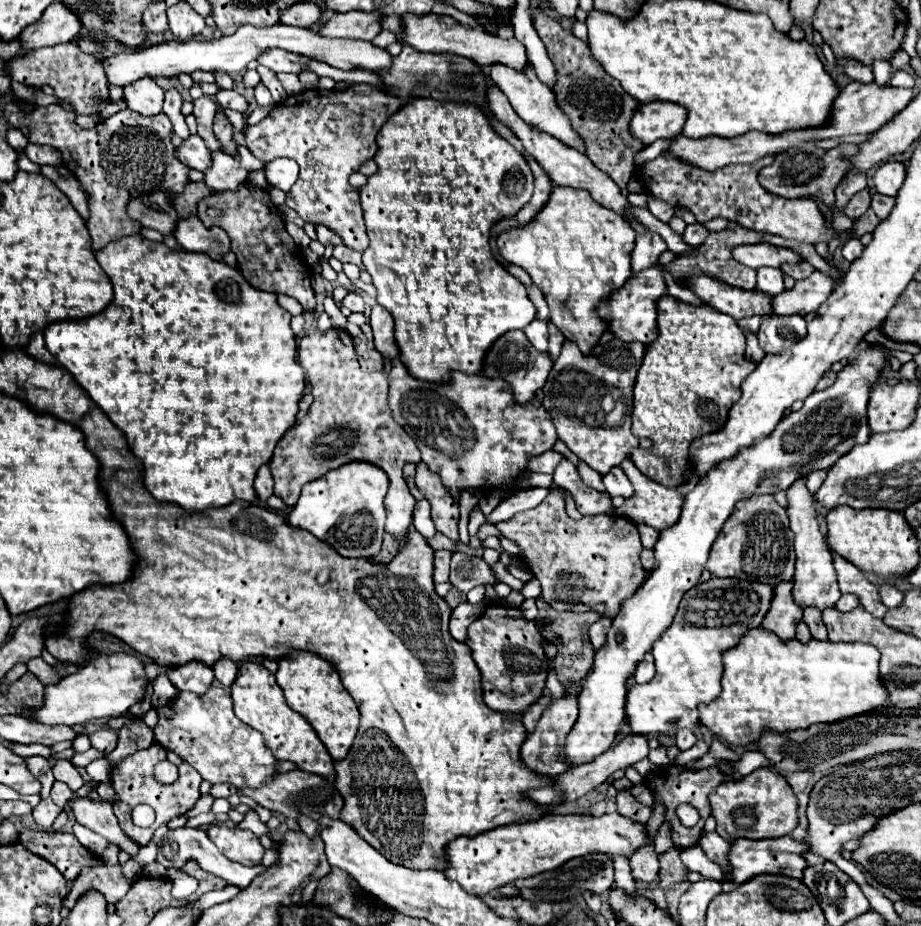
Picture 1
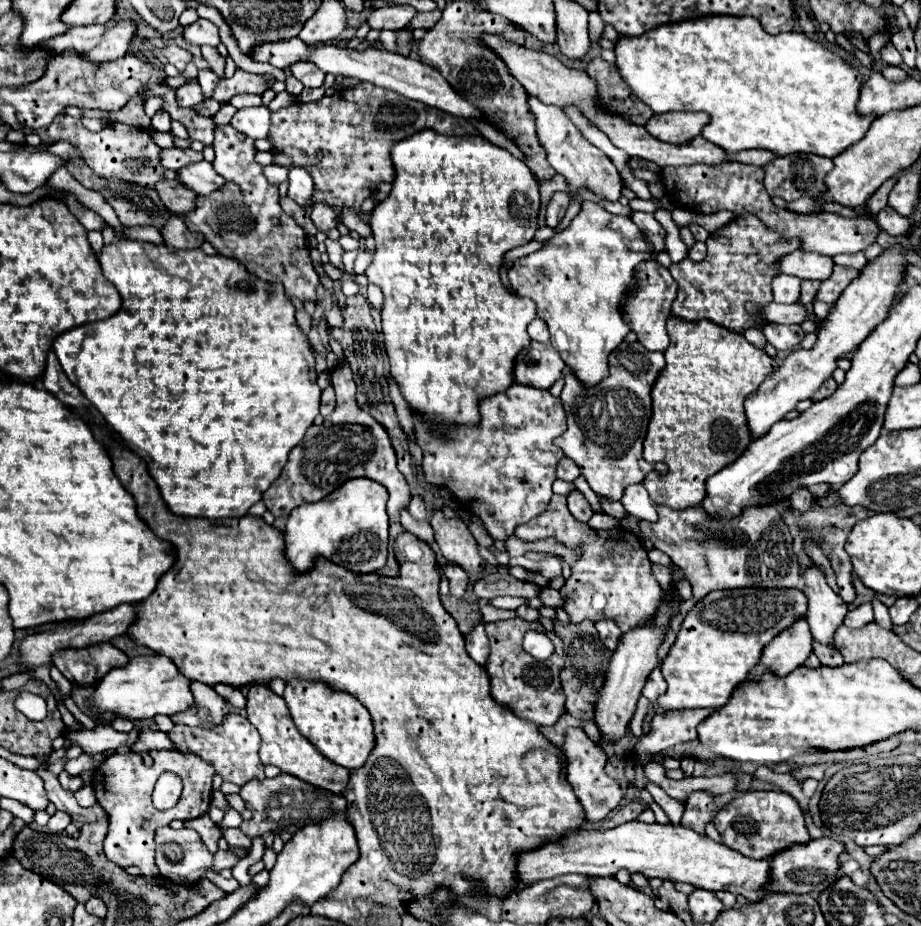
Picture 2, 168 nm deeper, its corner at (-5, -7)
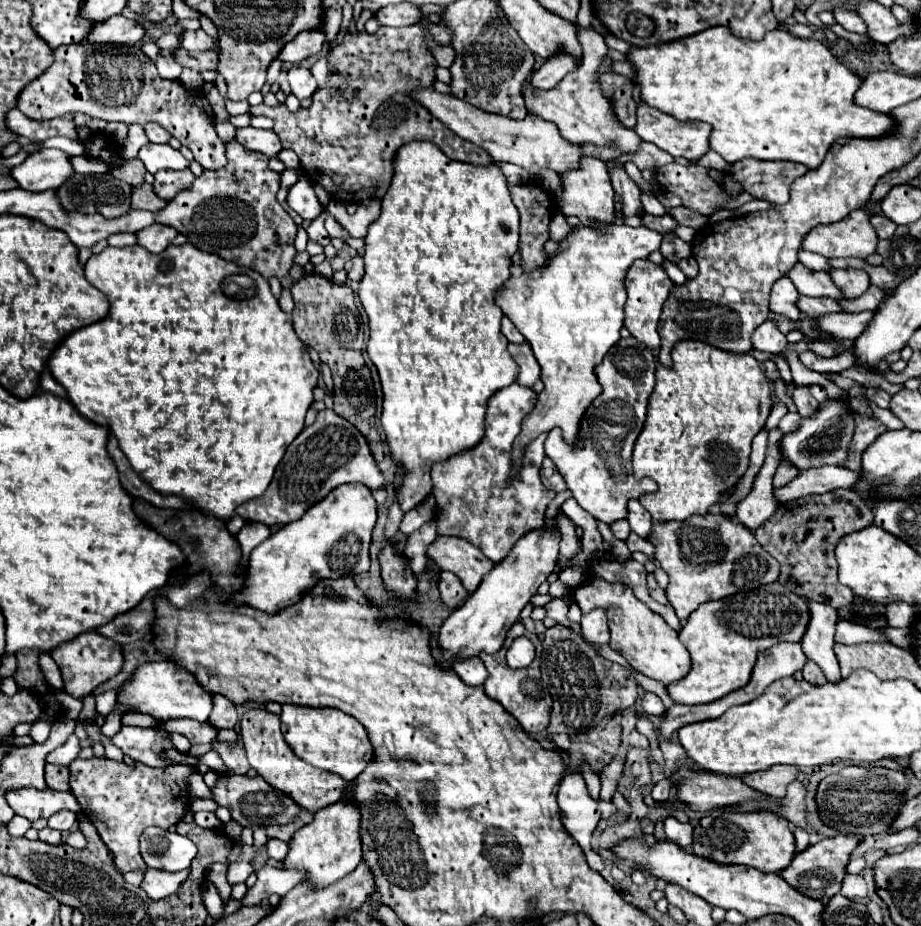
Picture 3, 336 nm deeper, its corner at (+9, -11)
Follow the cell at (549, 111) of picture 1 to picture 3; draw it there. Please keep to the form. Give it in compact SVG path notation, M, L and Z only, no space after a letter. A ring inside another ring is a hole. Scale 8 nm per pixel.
M586 156L578 170L570 170L560 174L564 182L564 192L558 202L560 210L566 216L578 216L584 226L594 226L598 222L612 224L616 218L616 206L614 206L614 188L606 170L606 164L594 156Z

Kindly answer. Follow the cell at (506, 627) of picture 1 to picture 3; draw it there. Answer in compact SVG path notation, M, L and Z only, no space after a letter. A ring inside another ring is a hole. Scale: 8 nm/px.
M516 622L512 626L512 630L508 632L508 638L502 646L500 652L496 654L480 654L480 660L484 662L486 670L488 670L488 680L484 682L484 690L486 694L492 698L492 700L498 700L522 726L522 730L526 734L536 734L536 732L542 732L548 728L548 722L550 722L550 710L552 710L552 696L548 692L548 688L542 684L542 678L540 678L540 668L538 668L538 658L528 666L528 668L522 668L522 670L512 670L508 668L506 664L506 646L508 646L508 640L514 640L518 636L526 636L534 646L536 646L536 652L540 654L542 652L542 644L538 640L536 634L530 634L522 622Z

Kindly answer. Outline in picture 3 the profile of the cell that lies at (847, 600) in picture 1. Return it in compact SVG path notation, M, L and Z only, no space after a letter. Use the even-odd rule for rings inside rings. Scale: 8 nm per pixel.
M840 620L836 624L836 642L838 644L860 644L860 642L890 642L884 634L870 630L862 624L854 624L850 620Z

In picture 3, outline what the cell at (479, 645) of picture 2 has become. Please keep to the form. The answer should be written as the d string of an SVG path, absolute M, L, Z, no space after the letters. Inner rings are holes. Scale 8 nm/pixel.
M468 658L468 660L458 660L454 666L454 672L462 678L464 684L468 686L482 686L486 682L486 666L482 664L480 658Z

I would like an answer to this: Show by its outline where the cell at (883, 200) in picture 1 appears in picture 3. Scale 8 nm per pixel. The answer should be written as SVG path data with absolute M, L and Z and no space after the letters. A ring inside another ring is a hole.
M882 214L872 216L870 222L872 222L872 226L876 228L878 238L890 238L890 236L894 234L894 230L896 230L896 224L894 224L892 220L888 220L886 216L882 216Z

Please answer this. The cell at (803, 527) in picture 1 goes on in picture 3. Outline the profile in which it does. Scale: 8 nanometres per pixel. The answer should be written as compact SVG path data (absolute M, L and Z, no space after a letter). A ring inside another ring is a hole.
M808 602L810 606L810 626L806 630L806 636L802 638L802 650L804 654L816 662L828 682L842 680L840 666L834 656L834 626L838 622L836 610L828 604Z

